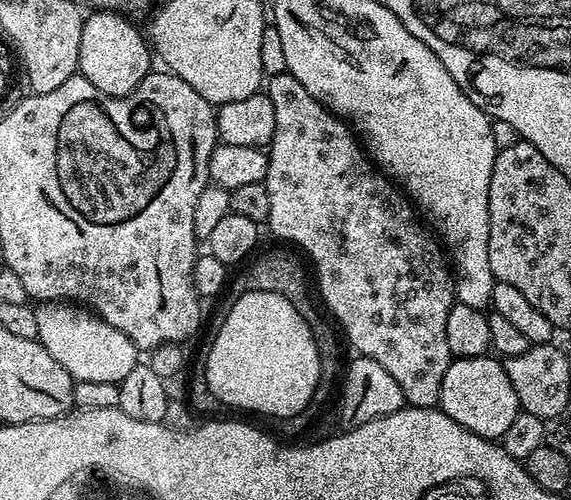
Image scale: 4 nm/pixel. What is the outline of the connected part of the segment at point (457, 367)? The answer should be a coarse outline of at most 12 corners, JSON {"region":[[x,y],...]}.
{"region":[[495,356],[454,359],[438,409],[502,439],[520,414]]}

